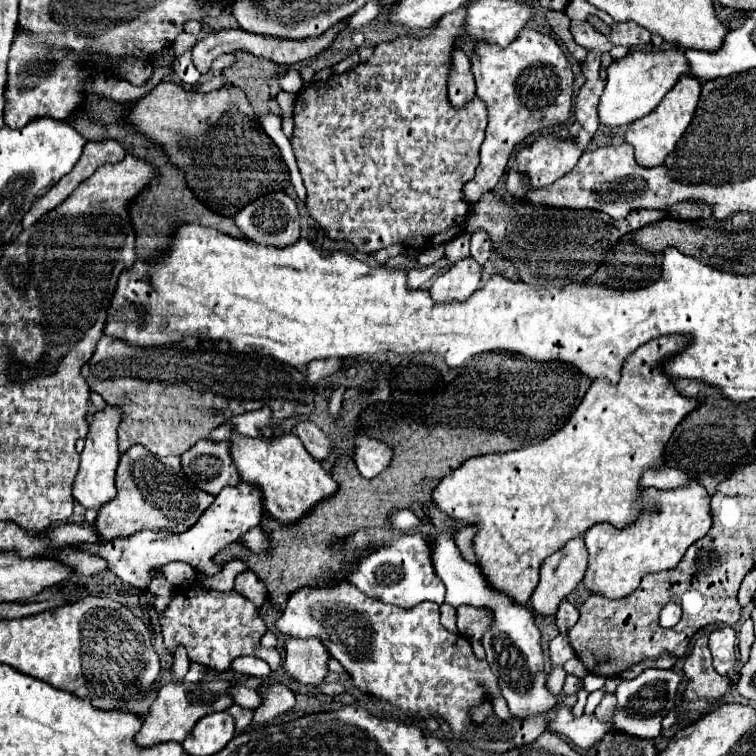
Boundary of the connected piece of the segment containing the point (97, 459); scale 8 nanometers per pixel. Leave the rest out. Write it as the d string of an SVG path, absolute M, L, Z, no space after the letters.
M106 404L104 410L98 410L92 416L90 430L86 436L86 448L82 450L82 460L80 460L80 472L74 480L74 498L84 506L84 508L98 508L106 504L106 500L114 498L114 476L116 476L116 466L118 466L118 442L116 442L116 430L122 418L122 406L118 404Z

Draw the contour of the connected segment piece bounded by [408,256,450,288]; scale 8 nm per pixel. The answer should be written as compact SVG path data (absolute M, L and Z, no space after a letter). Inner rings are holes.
M444 256L444 258L440 258L436 264L432 264L432 266L422 266L422 268L418 268L418 270L410 270L408 272L408 286L410 288L426 288L426 286L430 286L430 280L436 276L436 274L440 274L446 266L448 266L450 262L448 262L448 258Z

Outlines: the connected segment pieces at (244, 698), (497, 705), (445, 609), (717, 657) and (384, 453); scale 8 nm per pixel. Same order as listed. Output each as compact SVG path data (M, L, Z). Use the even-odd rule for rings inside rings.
M232 687L227 690L226 695L232 697L232 700L243 708L250 710L257 708L262 703L256 690L246 687Z
M496 696L496 698L492 700L492 706L494 706L494 712L496 712L498 718L502 718L502 720L510 720L510 718L512 718L512 712L508 710L506 700L504 700L502 696Z
M444 602L440 605L441 624L451 632L456 632L456 609Z
M718 626L710 632L710 652L714 668L720 674L730 674L738 662L738 634L732 626Z
M364 434L356 436L356 466L364 478L378 476L390 462L392 450L390 446L370 440Z

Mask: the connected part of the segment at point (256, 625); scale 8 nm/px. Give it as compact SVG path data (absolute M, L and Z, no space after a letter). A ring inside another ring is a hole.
M198 584L182 586L174 590L174 598L166 608L164 618L160 618L160 626L164 634L164 644L170 652L178 644L184 644L192 662L204 664L218 672L228 670L230 662L238 656L262 658L272 670L278 670L282 666L282 656L278 650L260 646L260 638L266 632L266 624L258 616L258 608L236 590L218 592L198 588Z

